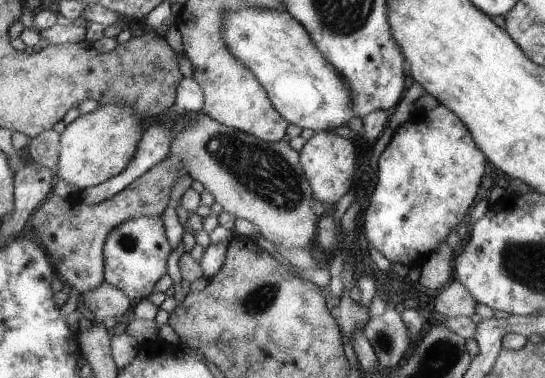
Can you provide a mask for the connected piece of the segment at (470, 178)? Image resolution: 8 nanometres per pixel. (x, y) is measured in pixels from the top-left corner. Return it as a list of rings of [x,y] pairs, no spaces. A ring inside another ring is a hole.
[[[443,105],[435,106],[435,108],[431,110],[415,108],[415,110],[410,113],[408,119],[396,127],[393,136],[378,157],[378,181],[371,196],[369,196],[369,204],[367,204],[363,215],[364,237],[374,246],[375,250],[379,250],[389,262],[399,263],[409,268],[421,268],[422,264],[427,260],[427,257],[432,252],[435,252],[441,243],[445,242],[443,238],[467,216],[469,204],[471,204],[471,200],[473,200],[473,196],[475,196],[475,192],[477,192],[479,178],[481,178],[481,174],[483,174],[483,162],[485,162],[485,156],[477,150],[475,142],[469,138],[467,128],[461,124],[461,120],[455,116],[454,112],[446,109]]]

